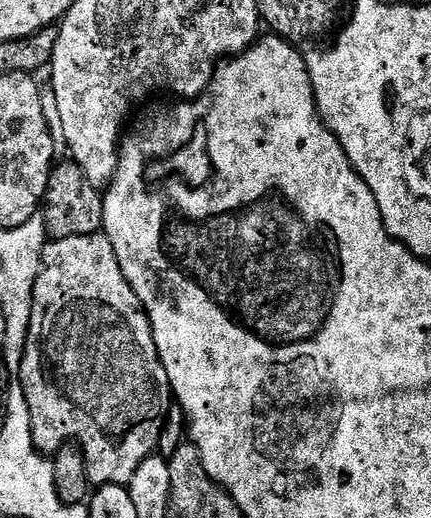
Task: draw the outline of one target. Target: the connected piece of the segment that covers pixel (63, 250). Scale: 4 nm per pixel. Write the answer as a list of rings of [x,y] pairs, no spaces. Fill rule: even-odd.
[[[98,233],[47,242],[32,289],[33,286],[34,300],[28,303],[30,320],[25,339],[26,375],[38,379],[38,367],[42,367],[42,375],[50,371],[54,379],[62,379],[66,391],[78,395],[78,403],[86,411],[82,427],[38,427],[38,435],[46,431],[50,439],[78,439],[77,446],[85,456],[86,479],[91,484],[128,485],[141,463],[158,451],[162,439],[162,395],[158,392],[156,348],[146,312],[134,298],[134,291],[110,248],[110,240]]]

